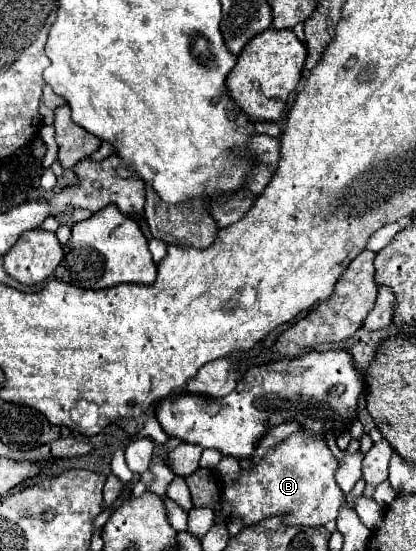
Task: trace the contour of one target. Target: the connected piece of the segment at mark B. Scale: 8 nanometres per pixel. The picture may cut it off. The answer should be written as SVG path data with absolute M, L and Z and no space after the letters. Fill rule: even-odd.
M296 431L270 449L256 467L240 471L236 483L224 487L222 493L232 503L232 517L240 517L244 527L274 515L286 515L286 525L326 525L338 517L344 505L344 493L334 479L336 469L338 461L324 437L310 437Z

